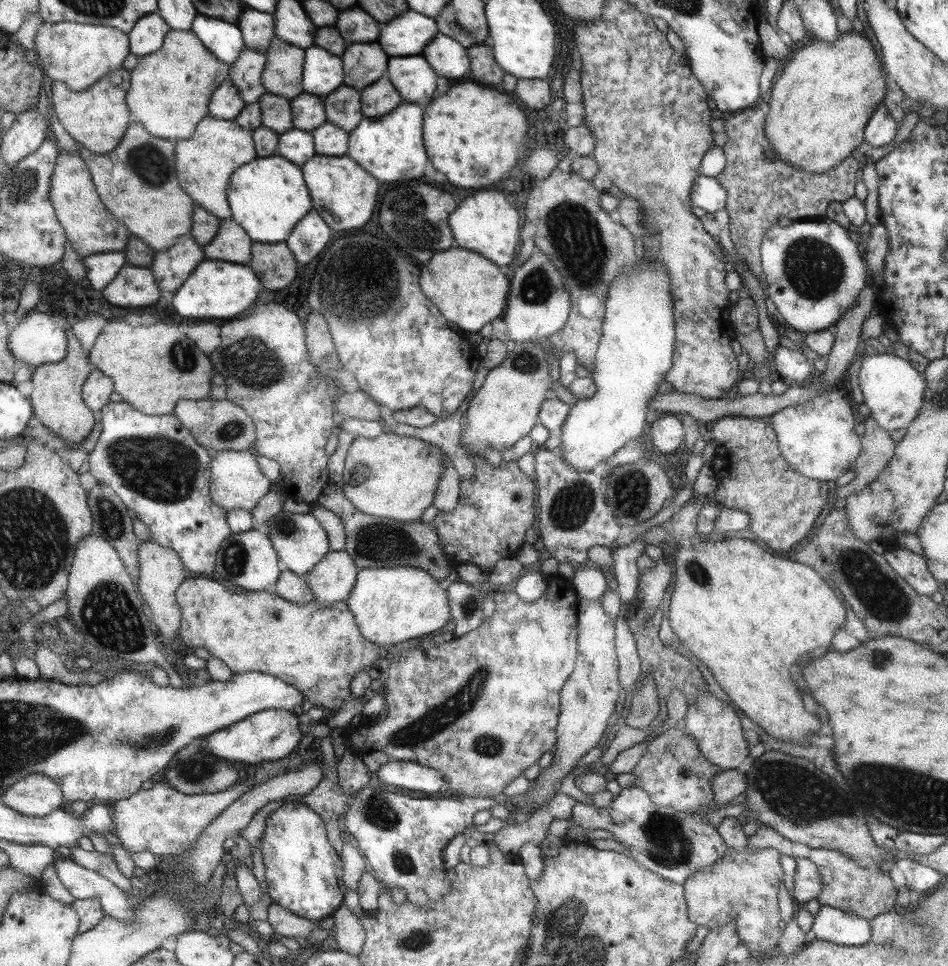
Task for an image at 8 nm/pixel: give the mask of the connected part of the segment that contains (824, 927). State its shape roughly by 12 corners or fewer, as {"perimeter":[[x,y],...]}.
{"perimeter":[[820,905],[809,940],[859,947],[870,922]]}

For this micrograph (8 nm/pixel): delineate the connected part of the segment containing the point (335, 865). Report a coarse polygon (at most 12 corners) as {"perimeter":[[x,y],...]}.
{"perimeter":[[283,802],[258,849],[273,903],[317,922],[346,890],[319,816]]}

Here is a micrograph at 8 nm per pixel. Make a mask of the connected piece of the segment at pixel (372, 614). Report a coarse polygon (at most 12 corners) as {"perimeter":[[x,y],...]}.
{"perimeter":[[357,568],[346,599],[365,640],[425,639],[445,590],[418,568]]}

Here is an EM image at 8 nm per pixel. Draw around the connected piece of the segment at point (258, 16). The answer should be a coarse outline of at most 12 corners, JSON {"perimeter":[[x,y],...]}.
{"perimeter":[[241,12],[244,48],[264,53],[274,38],[274,16]]}

